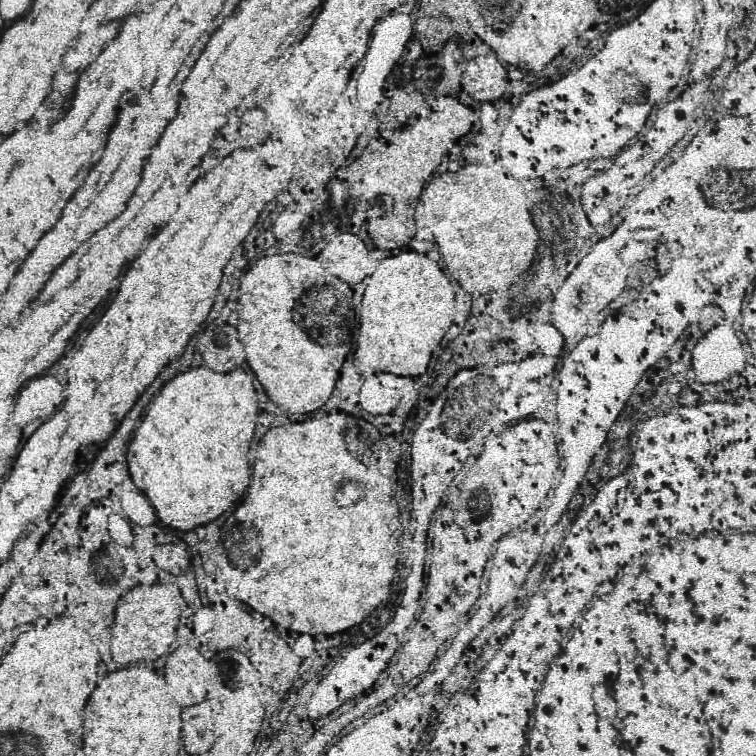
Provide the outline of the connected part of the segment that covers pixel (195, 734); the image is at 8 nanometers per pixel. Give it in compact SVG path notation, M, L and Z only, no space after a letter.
M209 700L183 708L183 746L189 754L211 750L215 742L213 706Z

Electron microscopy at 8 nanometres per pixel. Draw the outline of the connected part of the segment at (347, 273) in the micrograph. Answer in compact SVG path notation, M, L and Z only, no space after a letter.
M349 232L335 236L321 252L327 270L347 284L359 284L371 276L373 264L365 244Z

